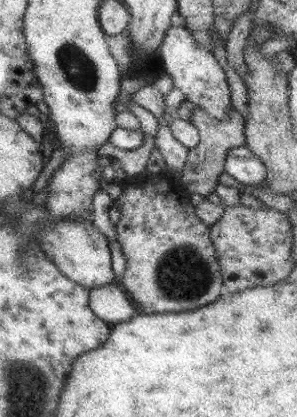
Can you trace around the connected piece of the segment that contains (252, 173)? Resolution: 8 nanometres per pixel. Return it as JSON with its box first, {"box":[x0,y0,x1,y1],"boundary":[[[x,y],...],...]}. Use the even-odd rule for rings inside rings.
{"box":[224,144,269,186],"boundary":[[[246,144],[232,147],[228,151],[224,171],[245,186],[254,186],[266,181],[269,172],[259,156],[256,156]]]}

